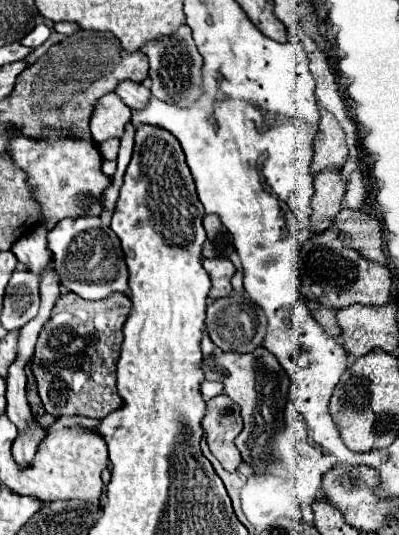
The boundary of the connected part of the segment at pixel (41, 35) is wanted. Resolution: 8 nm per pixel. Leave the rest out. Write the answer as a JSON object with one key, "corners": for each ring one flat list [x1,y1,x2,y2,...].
{"corners":[[43,23,36,25,20,42,26,47,37,48,50,36,51,30]]}

